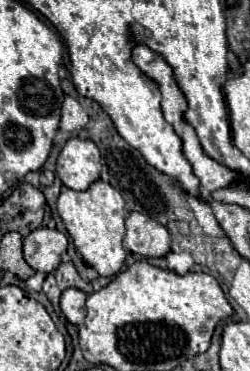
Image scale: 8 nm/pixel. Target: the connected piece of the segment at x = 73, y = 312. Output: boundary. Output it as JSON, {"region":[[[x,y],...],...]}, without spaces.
{"region":[[[65,289],[61,293],[61,311],[69,323],[81,325],[85,319],[85,299],[87,295],[79,289]]]}

